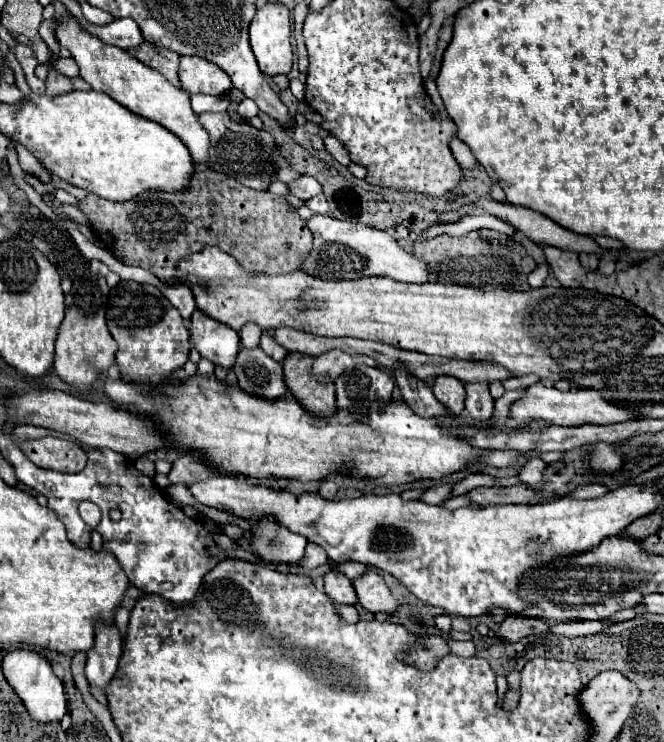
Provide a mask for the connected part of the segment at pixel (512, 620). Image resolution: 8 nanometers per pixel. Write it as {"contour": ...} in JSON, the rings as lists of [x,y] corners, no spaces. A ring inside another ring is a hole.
{"contour":[[[507,616],[499,626],[499,634],[507,642],[517,642],[529,634],[545,634],[545,632],[549,632],[549,622],[523,616]]]}

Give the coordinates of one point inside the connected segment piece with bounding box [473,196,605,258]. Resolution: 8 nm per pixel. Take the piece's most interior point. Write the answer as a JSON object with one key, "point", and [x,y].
{"point":[539,228]}

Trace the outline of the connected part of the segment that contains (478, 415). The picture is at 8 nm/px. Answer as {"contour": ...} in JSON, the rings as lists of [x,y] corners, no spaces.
{"contour":[[[475,382],[467,384],[467,400],[465,400],[465,412],[473,418],[473,422],[486,423],[493,415],[494,399],[490,395],[487,382]]]}

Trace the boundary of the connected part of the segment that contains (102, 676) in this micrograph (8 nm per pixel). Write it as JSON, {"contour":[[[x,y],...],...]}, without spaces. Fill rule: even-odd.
{"contour":[[[115,626],[97,628],[95,646],[91,648],[91,652],[87,652],[87,666],[85,666],[89,686],[105,690],[117,672],[119,658],[121,658],[119,630]]]}

